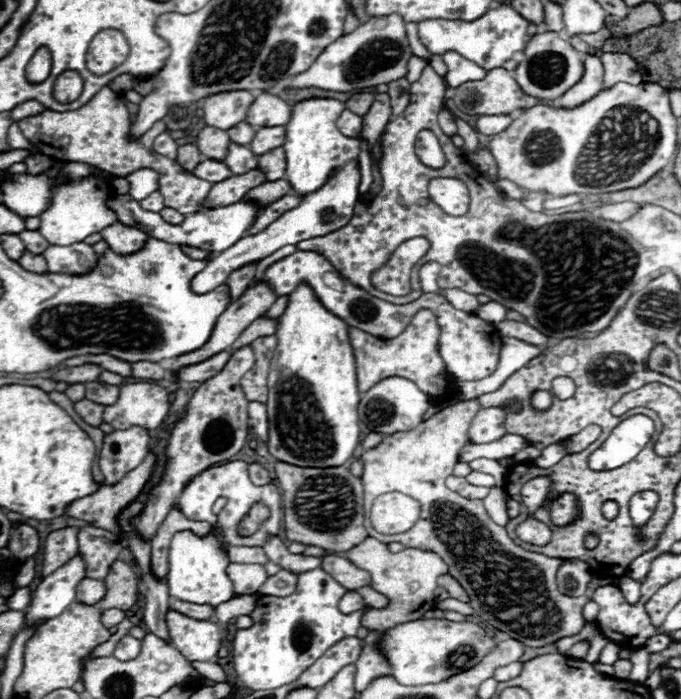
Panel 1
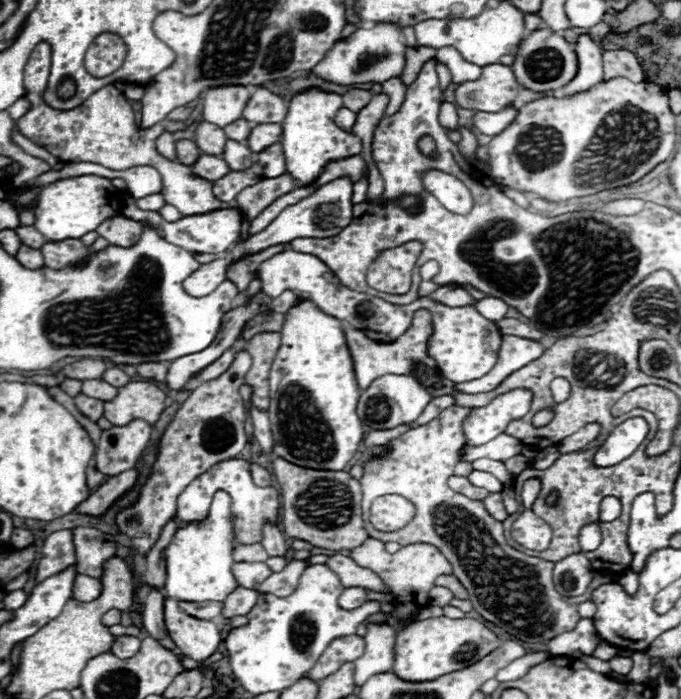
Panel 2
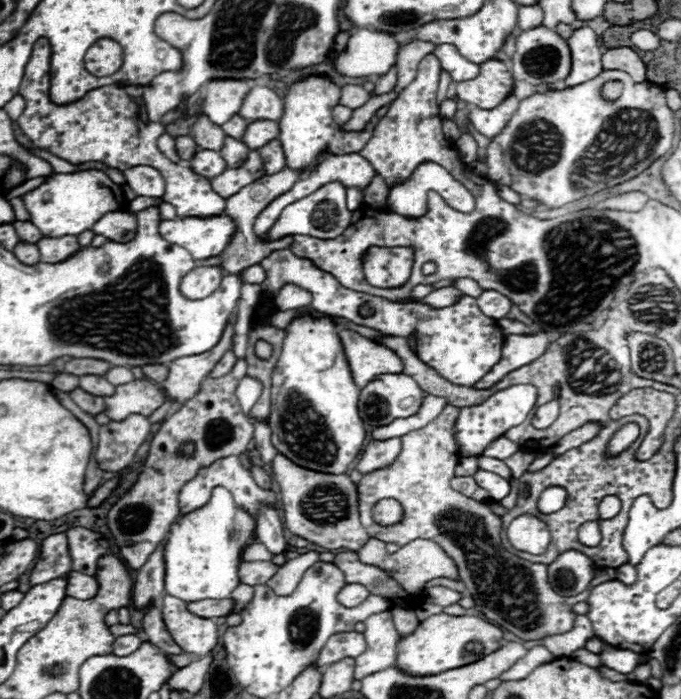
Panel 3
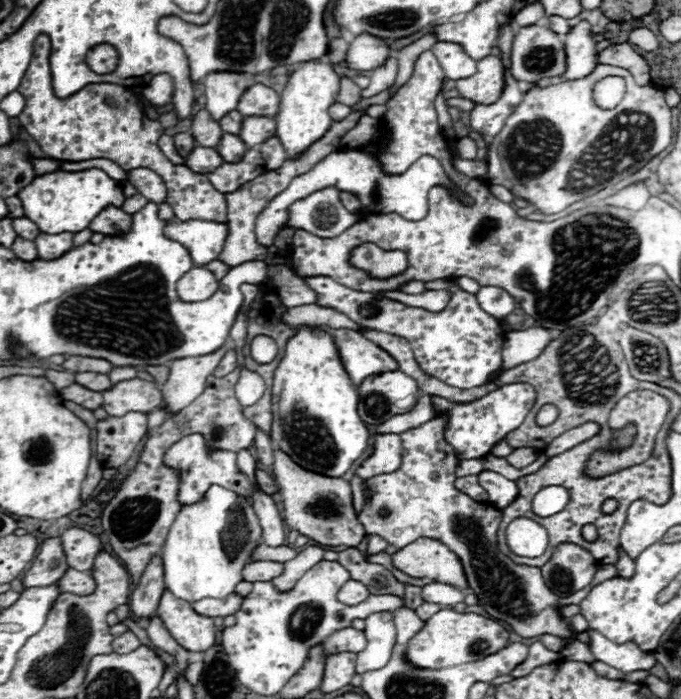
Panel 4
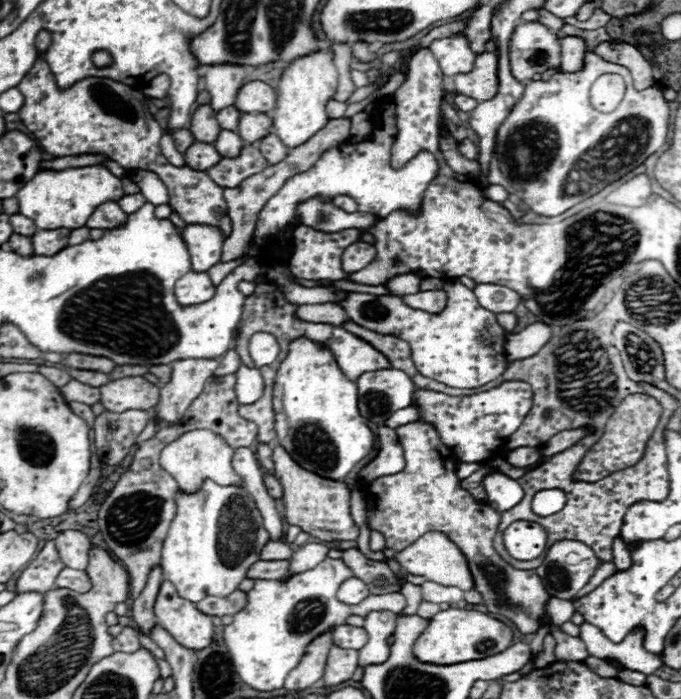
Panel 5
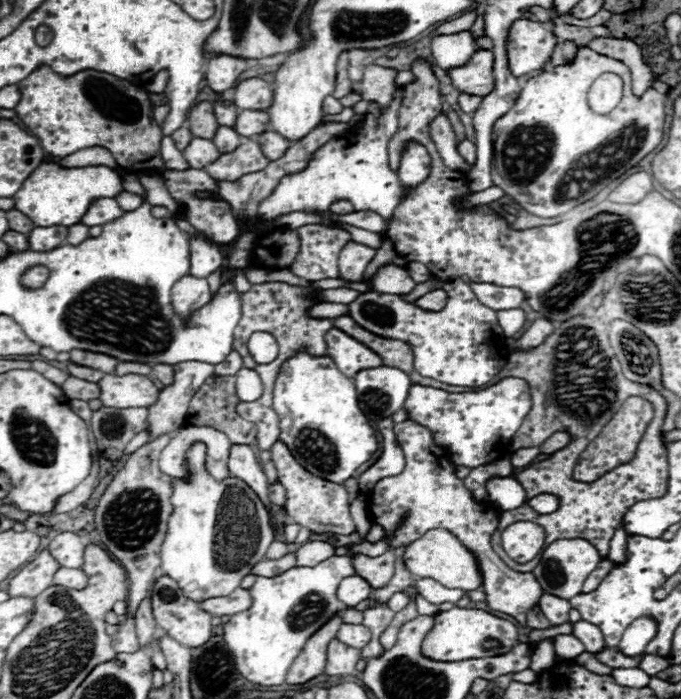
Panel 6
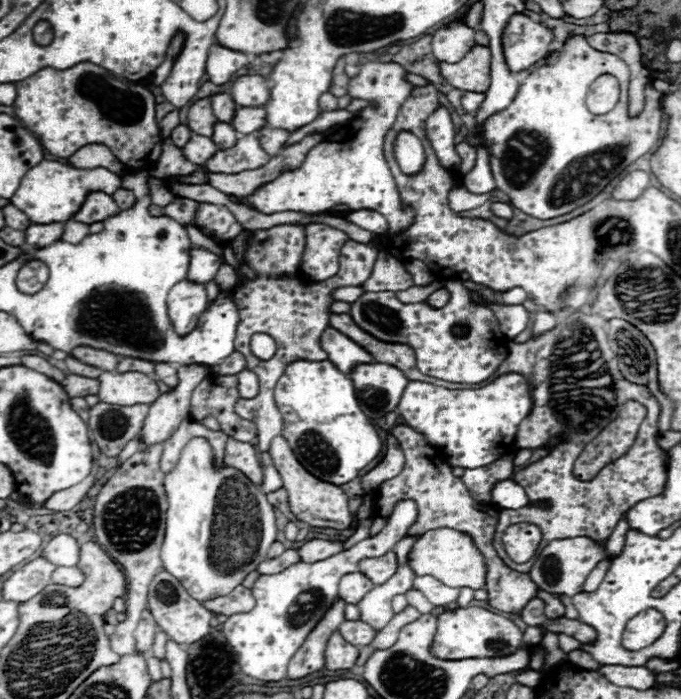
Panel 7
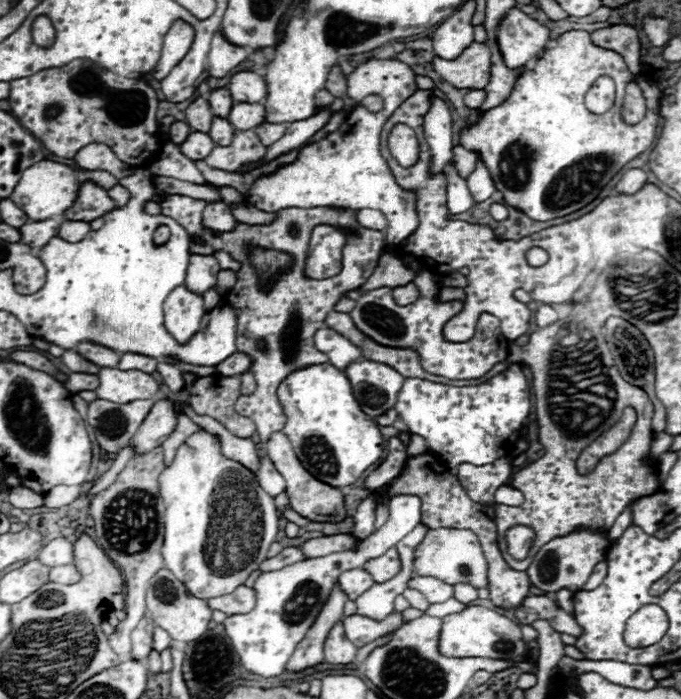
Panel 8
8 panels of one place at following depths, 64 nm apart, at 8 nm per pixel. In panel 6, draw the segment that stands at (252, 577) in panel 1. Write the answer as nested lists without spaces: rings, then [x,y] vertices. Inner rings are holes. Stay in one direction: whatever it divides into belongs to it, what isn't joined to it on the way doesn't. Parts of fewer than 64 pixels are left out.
[[[294,552],[278,558],[278,560],[262,560],[258,564],[254,564],[252,568],[252,574],[256,576],[266,576],[266,578],[274,578],[274,576],[280,576],[284,574],[286,570],[294,568],[296,560],[294,560]]]

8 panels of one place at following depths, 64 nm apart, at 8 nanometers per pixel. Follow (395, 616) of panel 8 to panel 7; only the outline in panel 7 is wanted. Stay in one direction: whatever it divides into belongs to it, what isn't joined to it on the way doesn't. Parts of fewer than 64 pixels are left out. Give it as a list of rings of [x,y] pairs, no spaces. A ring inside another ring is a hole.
[[[348,620],[342,622],[340,624],[340,634],[348,644],[354,644],[356,648],[368,646],[376,636],[376,632],[362,620],[358,620],[358,622],[348,622]]]

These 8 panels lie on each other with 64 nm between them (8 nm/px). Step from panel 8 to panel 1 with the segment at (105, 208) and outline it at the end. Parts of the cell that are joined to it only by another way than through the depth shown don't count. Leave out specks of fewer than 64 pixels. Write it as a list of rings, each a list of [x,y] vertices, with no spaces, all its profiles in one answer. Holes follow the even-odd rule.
[[[118,222],[106,228],[106,232],[100,232],[106,240],[106,244],[120,256],[134,254],[144,248],[148,236],[138,228],[122,228]]]

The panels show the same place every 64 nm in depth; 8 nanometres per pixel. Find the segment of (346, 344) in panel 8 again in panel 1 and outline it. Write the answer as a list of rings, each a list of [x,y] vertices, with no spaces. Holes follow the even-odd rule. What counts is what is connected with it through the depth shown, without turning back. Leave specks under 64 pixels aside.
[[[420,310],[414,316],[414,320],[408,324],[406,332],[402,332],[400,336],[390,338],[390,340],[370,336],[370,334],[356,330],[356,328],[348,328],[348,334],[350,334],[354,358],[356,358],[356,374],[358,374],[360,392],[368,392],[374,384],[378,384],[384,378],[400,376],[400,378],[408,378],[414,384],[418,384],[418,388],[422,392],[426,392],[426,396],[434,404],[454,396],[456,380],[450,376],[450,372],[438,352],[440,328],[438,328],[436,318],[430,310]]]

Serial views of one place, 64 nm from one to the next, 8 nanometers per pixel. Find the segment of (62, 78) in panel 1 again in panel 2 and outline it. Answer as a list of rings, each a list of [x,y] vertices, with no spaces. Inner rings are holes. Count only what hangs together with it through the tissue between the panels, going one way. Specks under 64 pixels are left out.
[[[66,78],[60,86],[58,86],[58,96],[62,98],[62,100],[68,100],[68,98],[72,98],[76,94],[76,82],[72,80],[72,78]]]

